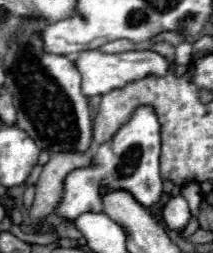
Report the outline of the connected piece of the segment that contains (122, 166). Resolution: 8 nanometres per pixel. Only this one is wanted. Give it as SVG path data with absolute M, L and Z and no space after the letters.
M143 104L139 106L133 116L115 132L111 140L99 146L99 152L93 158L93 164L89 168L73 170L65 178L65 196L57 208L57 214L75 220L83 212L101 212L101 196L99 186L107 184L111 188L123 188L135 196L137 202L141 202L145 208L153 206L161 192L161 174L159 174L159 154L161 154L161 124L157 120L157 112L153 106Z

